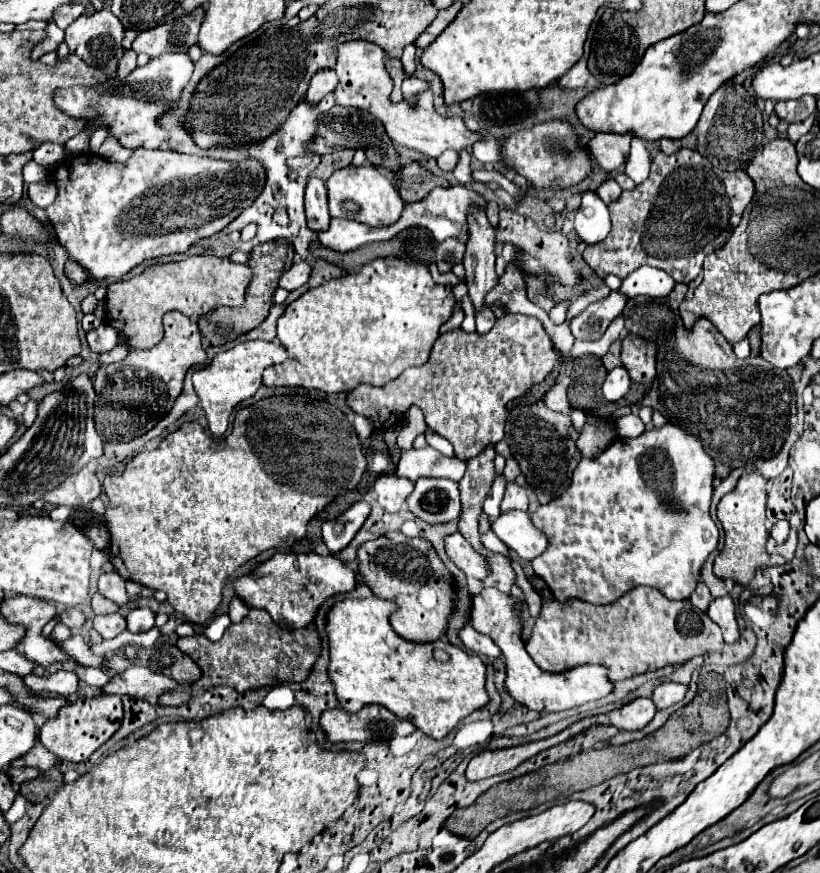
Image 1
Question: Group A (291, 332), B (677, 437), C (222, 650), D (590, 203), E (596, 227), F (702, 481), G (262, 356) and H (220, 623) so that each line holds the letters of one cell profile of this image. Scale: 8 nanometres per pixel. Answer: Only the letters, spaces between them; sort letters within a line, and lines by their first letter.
A
B F
C
D E
G
H

